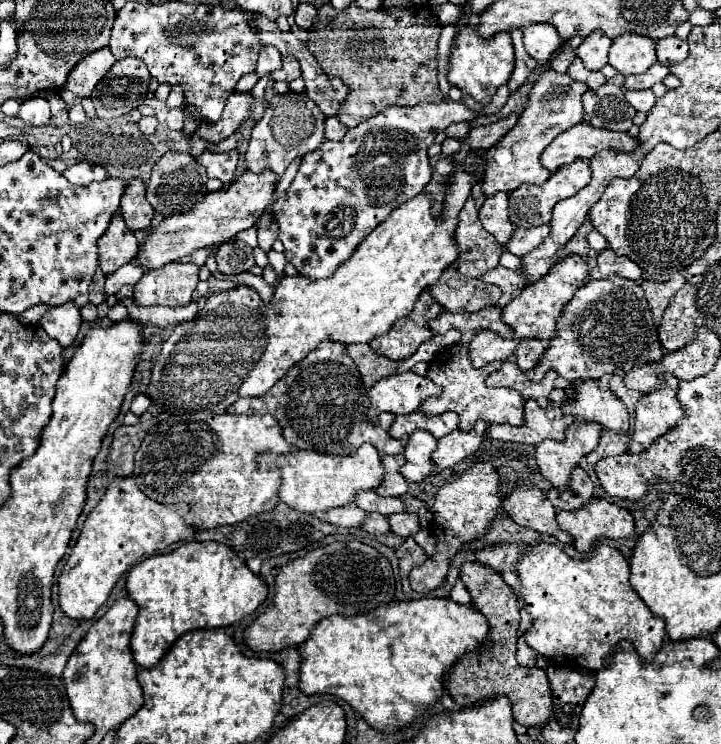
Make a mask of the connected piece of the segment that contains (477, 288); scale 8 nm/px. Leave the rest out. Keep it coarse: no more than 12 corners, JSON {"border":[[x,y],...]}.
{"border":[[449,266],[431,294],[449,312],[497,304],[501,288]]}

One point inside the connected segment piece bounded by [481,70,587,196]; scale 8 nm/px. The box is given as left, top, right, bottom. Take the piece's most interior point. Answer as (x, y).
(554, 105)

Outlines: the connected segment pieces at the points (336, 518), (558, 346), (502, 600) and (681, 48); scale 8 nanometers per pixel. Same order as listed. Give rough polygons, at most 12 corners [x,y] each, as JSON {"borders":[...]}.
{"borders":[[[355,504],[333,508],[323,518],[335,526],[357,528],[367,512]],[[591,280],[533,370],[575,384],[663,358],[643,288]],[[485,564],[461,566],[491,642],[445,676],[471,708],[497,696],[543,728],[553,710],[545,670],[517,664],[519,600]],[[671,36],[657,42],[657,60],[673,66],[687,58],[687,42]]]}

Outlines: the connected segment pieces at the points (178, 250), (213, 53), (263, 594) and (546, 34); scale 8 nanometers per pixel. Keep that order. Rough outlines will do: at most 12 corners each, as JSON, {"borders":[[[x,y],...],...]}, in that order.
{"borders":[[[243,172],[169,216],[137,262],[157,270],[229,240],[273,204],[273,172]],[[127,2],[109,48],[221,116],[261,42],[245,10]],[[219,542],[135,564],[135,662],[253,614],[267,584]],[[529,24],[523,42],[529,56],[545,64],[561,46],[551,24]]]}

